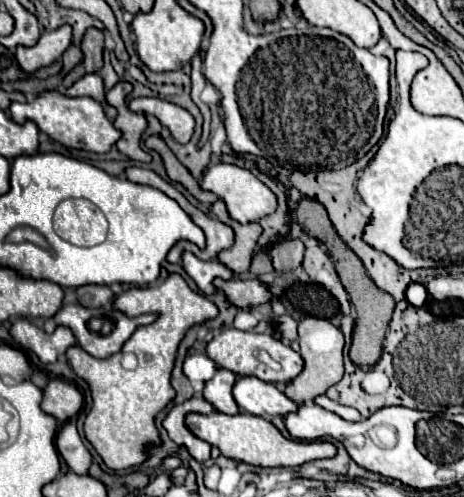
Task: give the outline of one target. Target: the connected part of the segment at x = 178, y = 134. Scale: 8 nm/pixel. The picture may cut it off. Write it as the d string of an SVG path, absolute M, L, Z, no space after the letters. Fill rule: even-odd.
M133 98L129 102L129 108L133 112L153 114L163 126L167 126L173 134L173 138L179 144L187 144L195 130L195 118L185 108L159 100L159 98Z

